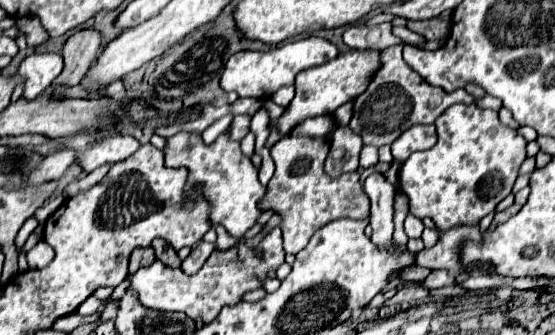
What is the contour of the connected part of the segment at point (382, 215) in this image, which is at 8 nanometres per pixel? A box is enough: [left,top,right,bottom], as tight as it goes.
[363,173,395,247]

